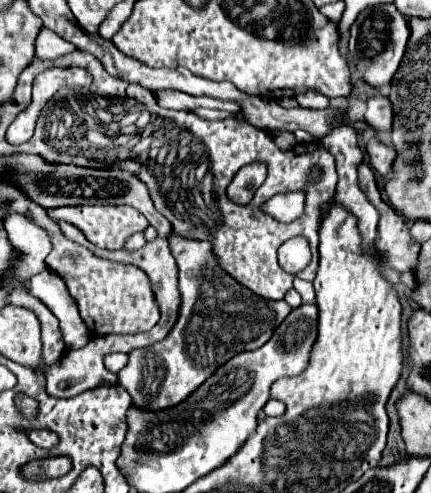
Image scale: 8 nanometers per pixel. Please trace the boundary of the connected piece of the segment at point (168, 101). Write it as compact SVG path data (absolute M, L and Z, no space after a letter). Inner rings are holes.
M157 91L157 101L161 107L165 109L185 109L185 111L193 111L199 107L209 107L209 109L227 109L237 113L239 105L235 101L221 101L215 97L193 97L181 91Z

